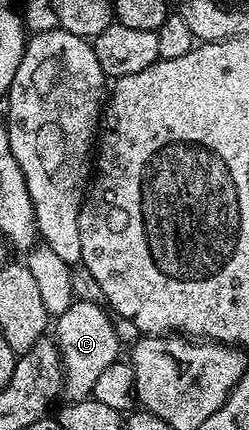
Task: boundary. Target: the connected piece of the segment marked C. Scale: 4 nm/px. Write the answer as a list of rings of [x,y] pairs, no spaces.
[[[79,299],[71,303],[69,309],[65,309],[65,313],[61,313],[54,320],[53,342],[59,348],[59,355],[63,359],[63,395],[68,400],[88,398],[93,385],[97,385],[99,374],[120,358],[121,344],[116,320],[102,302]]]

